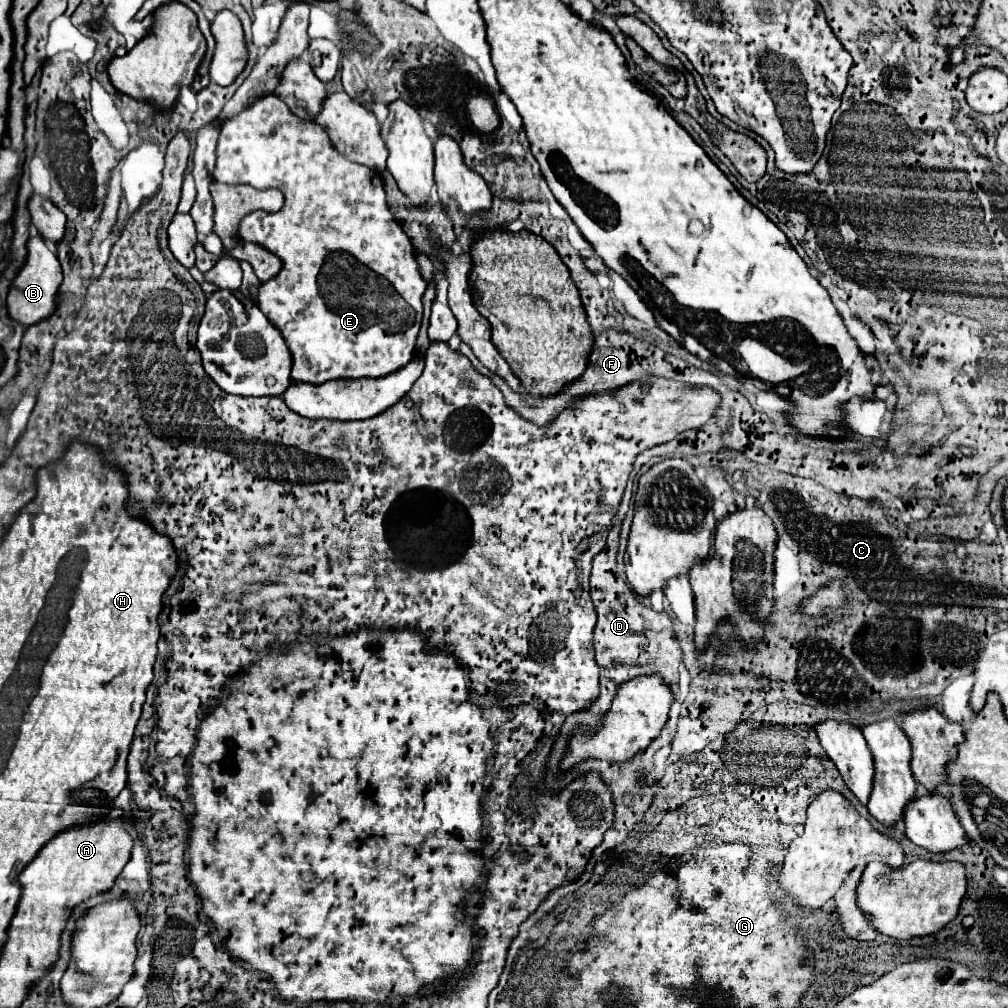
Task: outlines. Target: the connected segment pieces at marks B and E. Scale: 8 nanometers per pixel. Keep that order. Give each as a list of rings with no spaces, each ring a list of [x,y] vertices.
[[[41,236],[29,238],[27,248],[29,248],[27,262],[21,268],[21,272],[17,274],[17,278],[13,280],[13,286],[11,286],[9,296],[7,296],[9,316],[13,316],[13,320],[23,324],[25,328],[33,326],[33,324],[39,324],[41,320],[53,316],[53,312],[57,310],[57,294],[59,294],[59,286],[61,286],[61,280],[63,280],[59,260],[47,248],[47,244]]]
[[[269,94],[265,98],[259,98],[253,106],[249,106],[239,116],[223,122],[221,136],[219,136],[219,142],[217,142],[217,166],[215,166],[213,178],[217,182],[225,182],[225,184],[249,184],[255,190],[277,188],[285,196],[285,204],[279,212],[251,212],[249,216],[245,216],[239,224],[237,234],[243,242],[259,244],[259,246],[267,248],[269,252],[277,254],[279,260],[283,262],[281,272],[275,278],[259,284],[257,306],[281,330],[281,334],[283,334],[283,338],[285,338],[285,342],[287,342],[287,346],[293,354],[293,368],[291,368],[291,378],[293,380],[309,382],[309,384],[323,384],[323,382],[333,380],[333,378],[383,378],[387,374],[393,374],[393,372],[401,370],[403,366],[407,366],[413,360],[415,340],[417,340],[417,334],[419,334],[419,328],[421,328],[421,318],[423,318],[421,296],[427,288],[427,282],[421,276],[421,270],[417,268],[415,248],[413,248],[409,236],[405,236],[403,228],[397,224],[391,210],[387,208],[383,182],[381,182],[381,176],[377,176],[377,172],[373,172],[371,168],[365,168],[365,166],[361,166],[357,162],[351,162],[345,156],[341,156],[341,152],[337,152],[337,148],[333,148],[333,142],[329,140],[329,134],[317,122],[299,120],[287,108],[287,104],[283,100],[279,100],[275,94]]]

